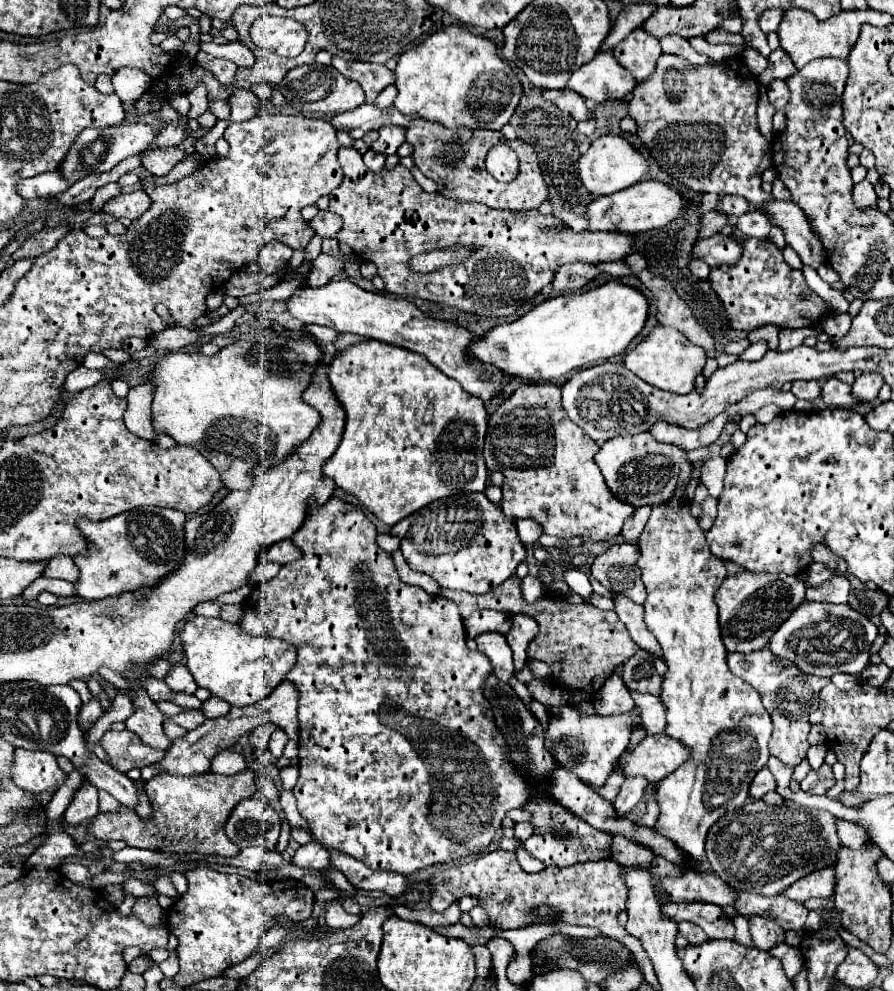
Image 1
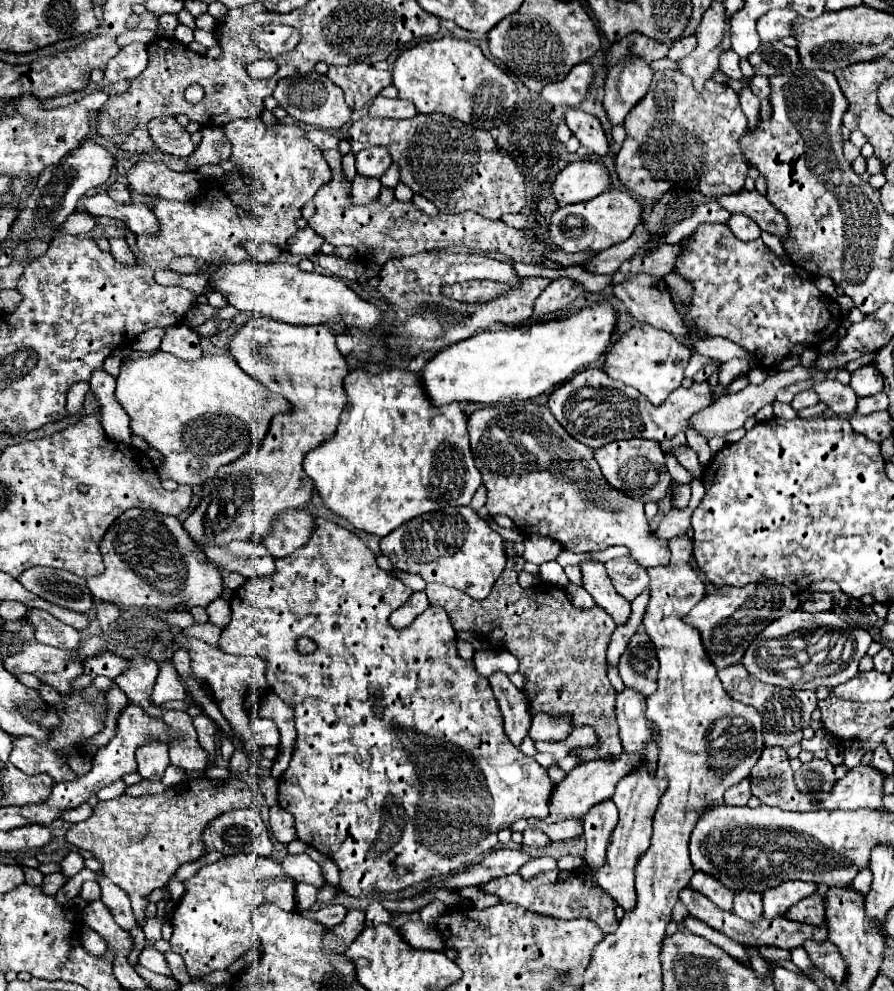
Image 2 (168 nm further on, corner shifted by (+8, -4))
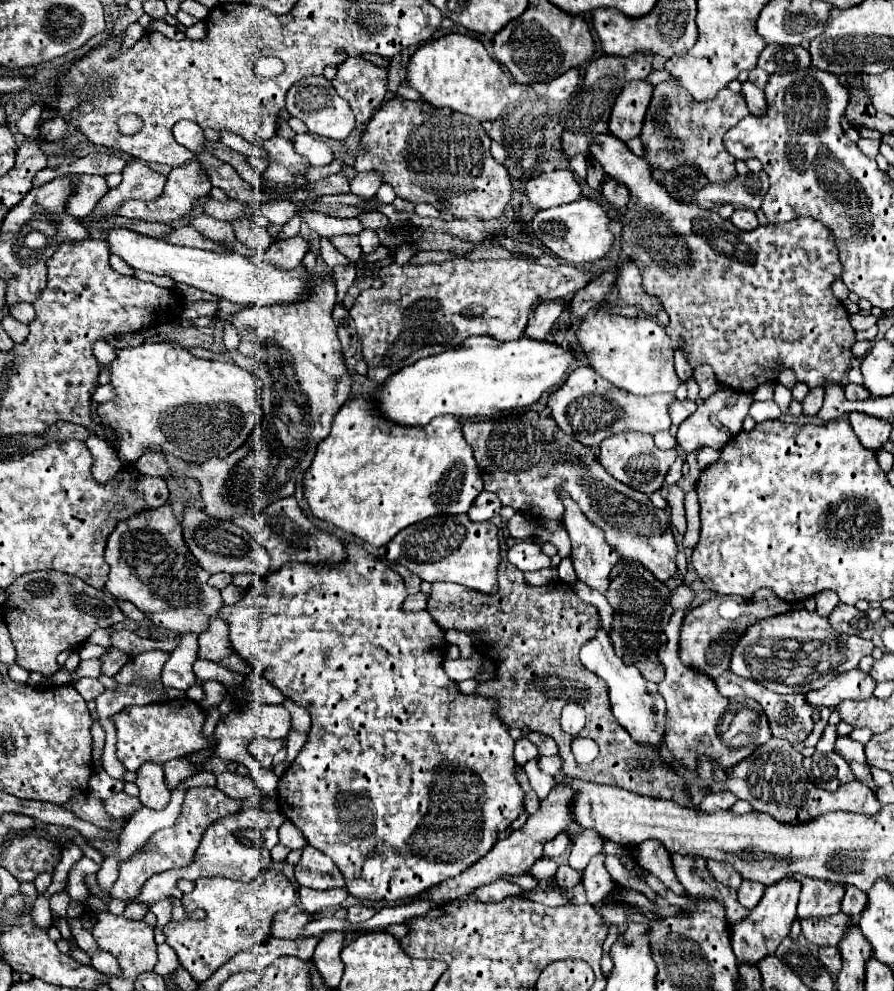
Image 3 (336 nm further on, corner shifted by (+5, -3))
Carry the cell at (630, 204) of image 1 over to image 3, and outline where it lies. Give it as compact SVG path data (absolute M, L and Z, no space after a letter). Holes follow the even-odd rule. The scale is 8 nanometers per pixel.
M579 199L575 203L551 207L547 211L537 211L537 215L531 219L531 229L535 237L559 259L571 265L597 261L609 251L613 243L613 233L609 233L607 225L609 225L609 209L591 199Z

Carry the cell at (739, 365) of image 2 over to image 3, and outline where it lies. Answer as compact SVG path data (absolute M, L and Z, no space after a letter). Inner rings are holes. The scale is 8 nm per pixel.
M719 385L719 389L705 401L705 405L697 407L697 411L691 417L687 417L687 421L683 421L679 425L677 443L685 453L691 453L703 446L709 446L719 451L723 449L729 441L730 435L717 429L711 423L711 413L715 413L715 409L723 409L725 401L733 393L735 393L733 389Z

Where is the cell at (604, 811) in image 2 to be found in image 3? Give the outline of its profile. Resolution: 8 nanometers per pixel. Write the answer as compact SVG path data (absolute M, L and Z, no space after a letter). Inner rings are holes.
M599 853L589 861L587 869L583 871L583 885L585 885L587 901L591 905L607 899L611 895L611 891L615 889L615 883L611 879L611 875L607 873L603 861L605 861L605 853Z

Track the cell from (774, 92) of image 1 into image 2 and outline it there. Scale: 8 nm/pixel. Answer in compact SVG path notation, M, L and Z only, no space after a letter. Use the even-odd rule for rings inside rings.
M754 76L750 88L758 98L770 98L770 82L766 76Z

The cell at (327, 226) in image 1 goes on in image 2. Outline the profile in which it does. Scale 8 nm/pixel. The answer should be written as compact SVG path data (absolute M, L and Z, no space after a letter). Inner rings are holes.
M310 226L300 228L286 244L286 252L290 254L298 254L298 256L312 256L320 250L320 246L324 244L324 238L320 238L320 234L316 234Z

